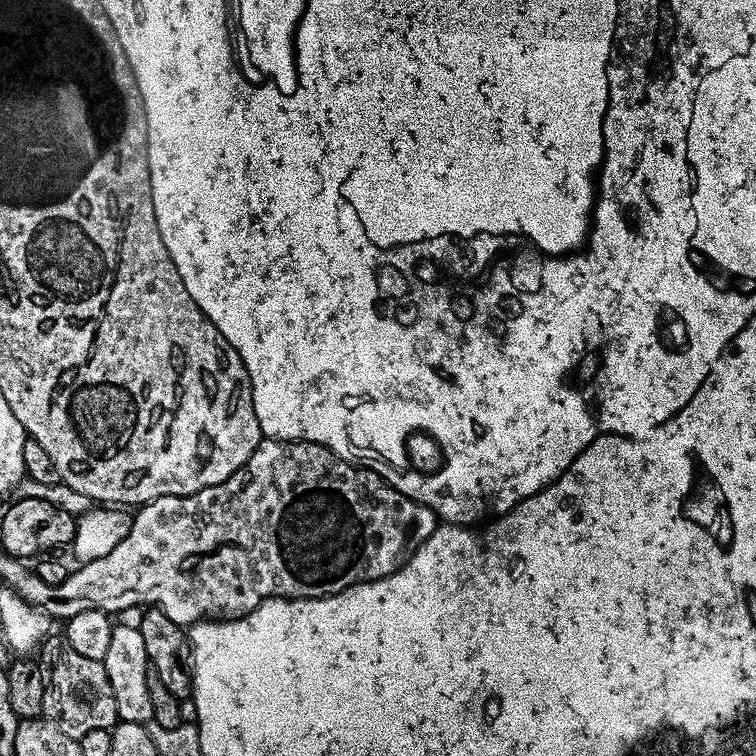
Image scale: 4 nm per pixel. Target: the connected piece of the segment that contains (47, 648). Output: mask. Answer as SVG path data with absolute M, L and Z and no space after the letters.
M49 635L38 649L38 663L42 674L42 684L45 686L45 694L42 697L43 715L52 723L57 724L65 734L77 738L86 734L86 730L111 729L117 723L118 717L114 690L110 690L110 678L104 669L104 661L95 661L92 658L86 658L83 654L78 654L63 635L56 635Z

